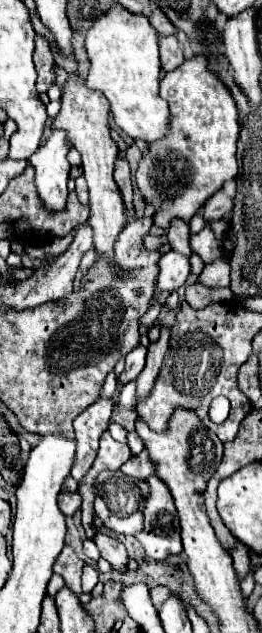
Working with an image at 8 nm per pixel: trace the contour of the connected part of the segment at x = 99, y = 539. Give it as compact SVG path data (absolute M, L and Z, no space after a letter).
M93 527L93 531L95 531L95 535L93 535L93 541L95 541L95 545L99 547L99 551L101 551L101 557L103 559L107 559L117 571L127 571L127 551L125 551L125 545L119 541L119 539L111 539L111 537L107 537L107 535L103 535L103 533L99 533L97 531L97 527Z

